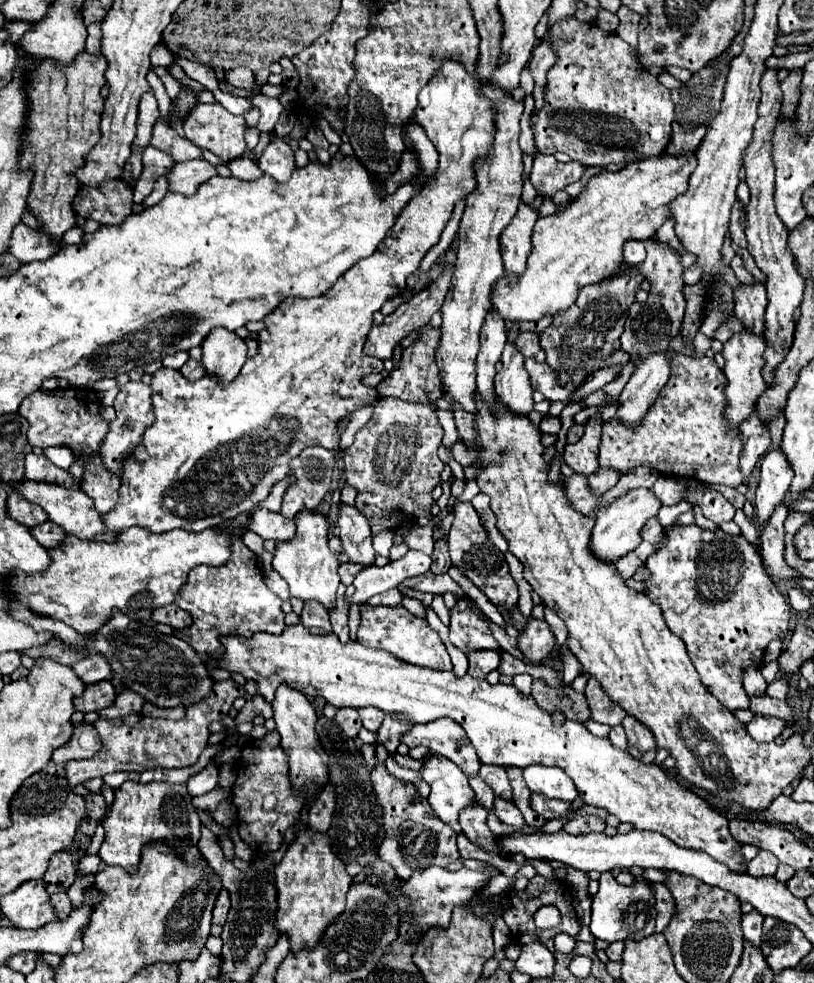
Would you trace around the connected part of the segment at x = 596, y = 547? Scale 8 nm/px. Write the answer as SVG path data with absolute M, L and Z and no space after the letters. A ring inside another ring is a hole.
M635 488L629 490L625 496L617 498L611 506L603 508L597 514L595 520L595 528L591 532L591 542L589 548L593 552L595 558L607 562L607 564L615 564L619 558L623 558L625 554L629 554L631 550L635 550L641 544L641 530L647 524L649 518L653 518L659 512L659 500L653 498L649 488Z

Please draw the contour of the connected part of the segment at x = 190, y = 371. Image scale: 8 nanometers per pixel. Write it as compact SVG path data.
M187 360L183 366L181 366L181 370L179 370L187 380L199 380L199 378L203 378L205 376L205 370L203 370L203 366L201 366L201 362L197 362L197 360Z

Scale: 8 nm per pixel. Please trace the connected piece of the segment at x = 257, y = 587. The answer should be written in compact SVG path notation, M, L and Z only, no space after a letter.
M233 540L233 556L225 566L197 566L191 570L187 584L175 596L175 604L193 616L193 624L179 630L177 636L189 642L201 658L215 658L215 662L225 656L221 644L223 636L251 638L257 632L281 634L285 628L281 600L265 586L257 556L241 540Z

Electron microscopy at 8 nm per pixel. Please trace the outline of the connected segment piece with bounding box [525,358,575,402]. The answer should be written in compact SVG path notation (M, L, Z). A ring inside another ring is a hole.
M535 358L525 360L525 370L531 376L531 386L533 390L541 392L547 400L575 400L573 398L573 386L559 386L555 382L555 372L545 364L545 362L535 362Z

